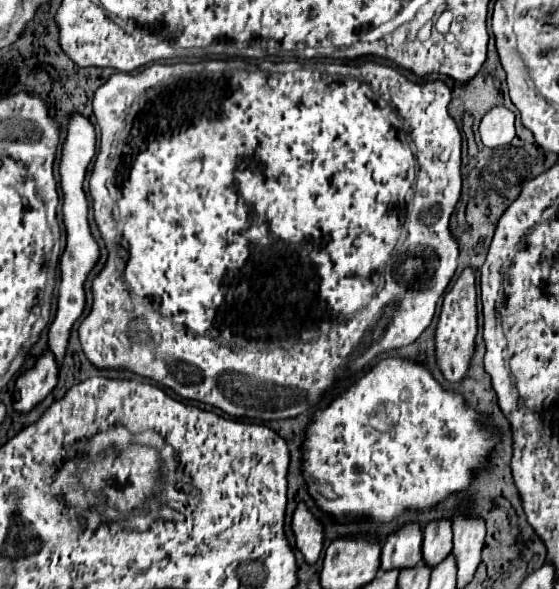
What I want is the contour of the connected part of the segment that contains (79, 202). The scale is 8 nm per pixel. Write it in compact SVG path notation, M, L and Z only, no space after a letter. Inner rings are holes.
M73 115L67 125L67 139L63 145L63 157L61 157L61 187L63 187L63 221L67 227L67 247L61 257L61 283L59 283L59 303L57 303L57 315L49 327L49 349L53 351L57 365L61 367L73 323L83 315L85 309L85 281L91 269L99 261L99 243L91 235L91 225L87 219L89 213L89 201L83 191L83 181L87 175L87 167L95 157L95 129L83 115Z

